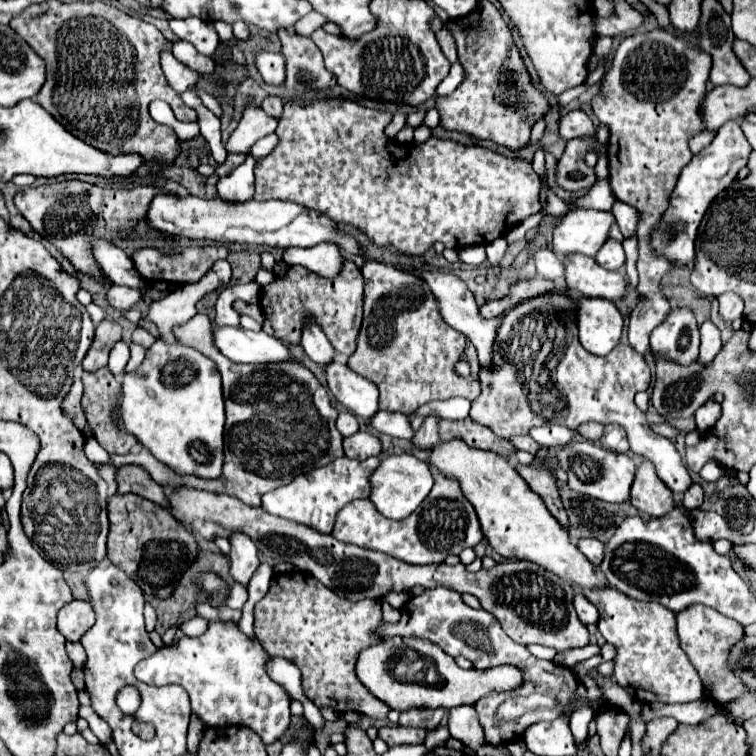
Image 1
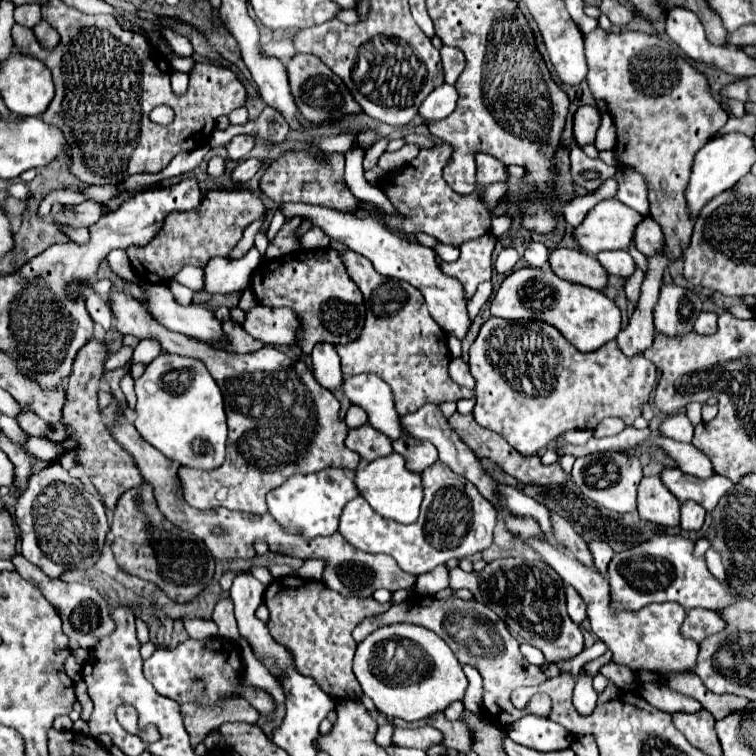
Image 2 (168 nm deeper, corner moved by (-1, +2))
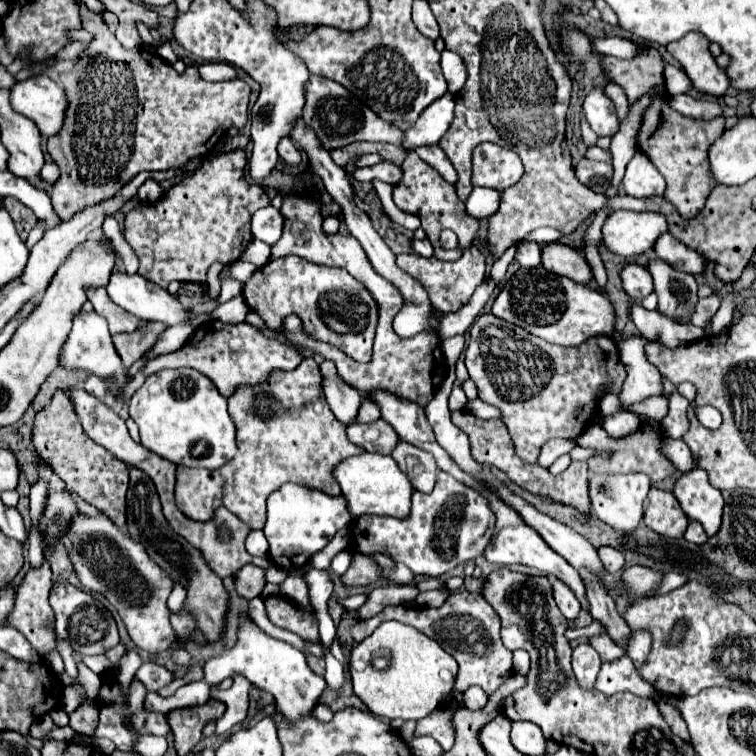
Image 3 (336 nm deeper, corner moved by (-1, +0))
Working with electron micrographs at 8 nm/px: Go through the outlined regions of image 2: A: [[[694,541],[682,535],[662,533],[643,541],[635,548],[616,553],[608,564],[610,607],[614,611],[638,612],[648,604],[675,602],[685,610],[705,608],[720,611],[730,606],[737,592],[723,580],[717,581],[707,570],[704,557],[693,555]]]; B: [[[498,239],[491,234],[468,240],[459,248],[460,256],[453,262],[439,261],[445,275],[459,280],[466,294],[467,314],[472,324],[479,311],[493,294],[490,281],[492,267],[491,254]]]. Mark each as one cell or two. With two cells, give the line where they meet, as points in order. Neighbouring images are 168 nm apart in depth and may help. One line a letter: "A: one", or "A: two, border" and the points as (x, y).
A: one
B: two, border (489, 280), (481, 282), (476, 287), (469, 301)

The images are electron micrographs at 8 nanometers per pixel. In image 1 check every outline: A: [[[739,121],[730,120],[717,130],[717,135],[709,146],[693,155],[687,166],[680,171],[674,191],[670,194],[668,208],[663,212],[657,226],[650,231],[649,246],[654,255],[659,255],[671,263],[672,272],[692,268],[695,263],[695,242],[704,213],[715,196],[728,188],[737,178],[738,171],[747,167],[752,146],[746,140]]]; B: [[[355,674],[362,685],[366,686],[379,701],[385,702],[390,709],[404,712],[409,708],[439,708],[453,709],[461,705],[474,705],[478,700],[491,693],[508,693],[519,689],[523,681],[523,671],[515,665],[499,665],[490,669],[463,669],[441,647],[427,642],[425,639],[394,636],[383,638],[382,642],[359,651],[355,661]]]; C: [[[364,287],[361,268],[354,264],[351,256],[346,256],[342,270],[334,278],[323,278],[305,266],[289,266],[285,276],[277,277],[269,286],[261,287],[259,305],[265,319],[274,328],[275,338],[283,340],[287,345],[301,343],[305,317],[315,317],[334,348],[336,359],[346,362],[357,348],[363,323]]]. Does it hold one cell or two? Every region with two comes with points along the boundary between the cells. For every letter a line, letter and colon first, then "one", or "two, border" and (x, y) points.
A: one
B: one
C: one

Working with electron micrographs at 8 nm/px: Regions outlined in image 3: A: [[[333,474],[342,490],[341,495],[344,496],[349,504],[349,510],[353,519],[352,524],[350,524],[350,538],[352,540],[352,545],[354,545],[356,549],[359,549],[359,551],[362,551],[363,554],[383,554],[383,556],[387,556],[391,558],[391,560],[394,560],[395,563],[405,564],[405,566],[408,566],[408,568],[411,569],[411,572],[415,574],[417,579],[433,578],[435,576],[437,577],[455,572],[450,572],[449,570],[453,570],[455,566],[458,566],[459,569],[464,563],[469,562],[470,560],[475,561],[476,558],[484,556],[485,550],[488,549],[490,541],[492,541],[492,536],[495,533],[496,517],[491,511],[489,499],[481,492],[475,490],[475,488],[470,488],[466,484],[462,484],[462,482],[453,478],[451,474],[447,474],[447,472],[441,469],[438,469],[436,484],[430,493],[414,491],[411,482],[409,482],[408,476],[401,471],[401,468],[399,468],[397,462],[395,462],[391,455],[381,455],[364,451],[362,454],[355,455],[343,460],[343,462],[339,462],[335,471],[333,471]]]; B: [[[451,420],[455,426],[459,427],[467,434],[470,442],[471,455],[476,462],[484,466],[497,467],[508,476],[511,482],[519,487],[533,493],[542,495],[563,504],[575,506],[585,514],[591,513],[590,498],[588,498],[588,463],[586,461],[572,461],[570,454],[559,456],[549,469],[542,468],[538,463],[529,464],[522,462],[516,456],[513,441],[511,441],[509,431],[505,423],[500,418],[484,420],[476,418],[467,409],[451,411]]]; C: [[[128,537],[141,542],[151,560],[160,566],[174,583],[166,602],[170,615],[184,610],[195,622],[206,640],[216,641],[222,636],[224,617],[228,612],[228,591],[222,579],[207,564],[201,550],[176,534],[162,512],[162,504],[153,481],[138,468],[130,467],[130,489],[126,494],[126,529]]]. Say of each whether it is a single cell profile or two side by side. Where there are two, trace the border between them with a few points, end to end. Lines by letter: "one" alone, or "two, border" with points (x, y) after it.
A: two, border (414, 491), (412, 507), (407, 517), (396, 518), (391, 515), (364, 513), (353, 520)
B: two, border (571, 460), (568, 466), (560, 473), (554, 474), (547, 469)
C: two, border (174, 583), (177, 582), (185, 591), (183, 609)

